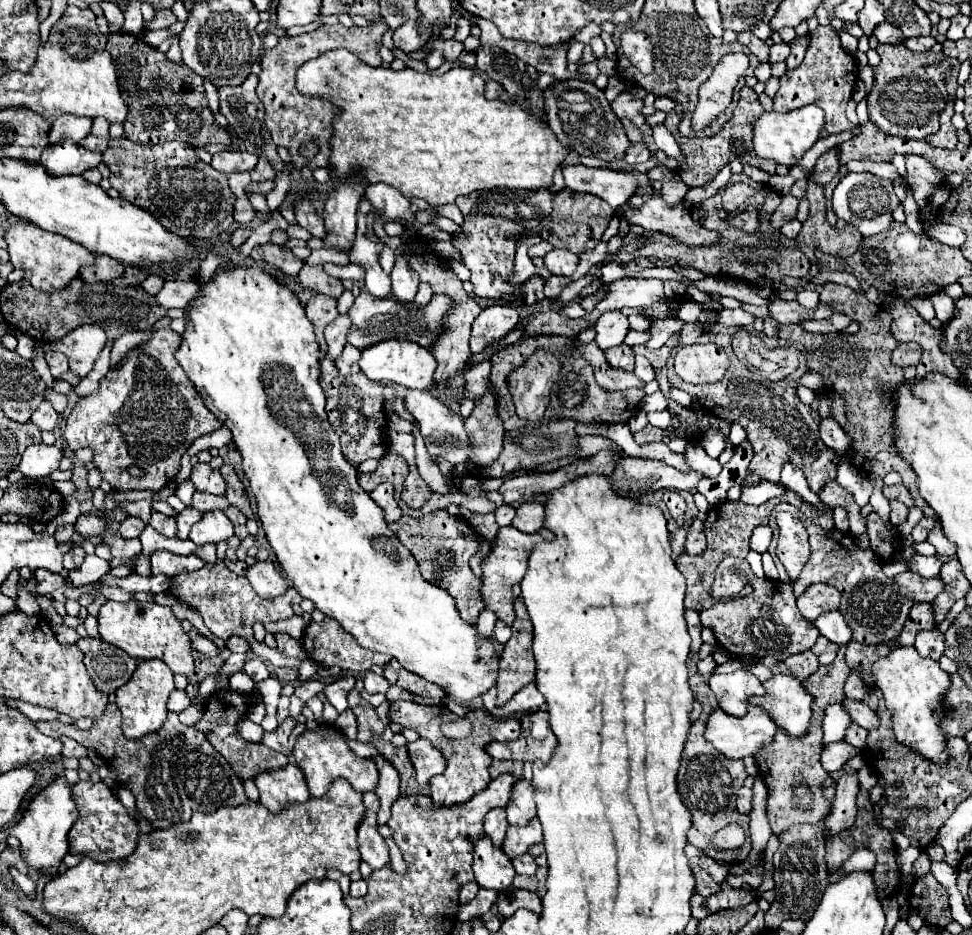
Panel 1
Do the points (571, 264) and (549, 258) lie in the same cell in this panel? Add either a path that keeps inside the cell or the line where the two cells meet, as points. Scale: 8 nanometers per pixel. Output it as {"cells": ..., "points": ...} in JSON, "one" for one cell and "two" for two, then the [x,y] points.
{"cells":"one","points":[[561,262]]}

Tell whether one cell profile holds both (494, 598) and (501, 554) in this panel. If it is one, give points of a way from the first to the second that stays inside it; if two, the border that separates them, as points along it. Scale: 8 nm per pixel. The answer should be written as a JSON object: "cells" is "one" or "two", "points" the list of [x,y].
{"cells":"one","points":[[503,590],[508,552]]}

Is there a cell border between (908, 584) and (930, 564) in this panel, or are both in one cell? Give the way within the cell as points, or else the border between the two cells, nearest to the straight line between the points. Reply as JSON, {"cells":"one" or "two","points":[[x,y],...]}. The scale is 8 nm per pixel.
{"cells":"two","points":[[909,569],[912,571],[917,571],[919,574],[921,574],[922,577],[925,578],[936,577],[937,574],[941,573]]}

